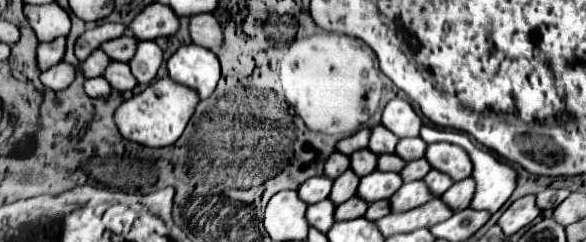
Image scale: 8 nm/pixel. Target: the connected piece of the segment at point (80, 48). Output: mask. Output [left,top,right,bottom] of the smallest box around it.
[74,23,126,59]

